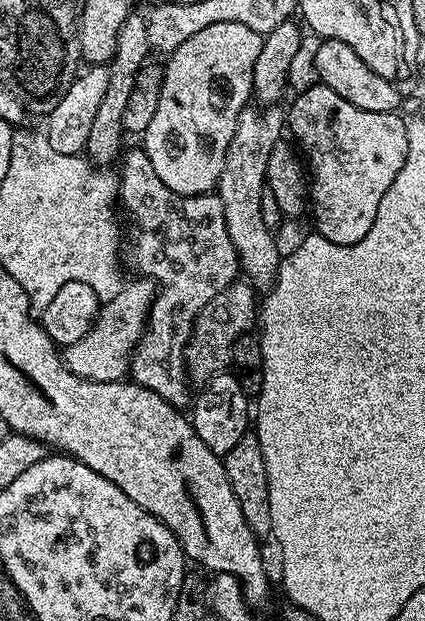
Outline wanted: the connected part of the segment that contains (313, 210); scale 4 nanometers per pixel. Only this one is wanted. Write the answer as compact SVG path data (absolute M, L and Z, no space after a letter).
M323 85L301 91L295 98L286 111L286 127L302 151L304 146L306 159L308 154L310 215L316 218L315 230L348 247L370 233L374 217L378 217L378 205L382 205L386 189L394 185L394 177L406 161L407 122L400 120L396 111L358 109L358 105L350 105L334 89Z

